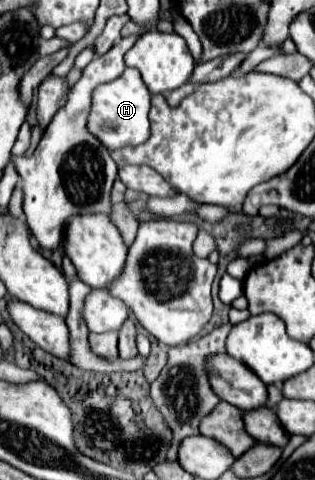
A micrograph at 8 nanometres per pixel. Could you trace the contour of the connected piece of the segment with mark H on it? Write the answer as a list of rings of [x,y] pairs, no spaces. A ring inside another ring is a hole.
[[[125,69],[121,77],[111,83],[99,85],[93,91],[93,107],[89,115],[89,131],[107,147],[119,149],[127,145],[141,145],[151,137],[151,123],[149,123],[149,107],[151,107],[151,93],[145,87],[141,73],[137,69]]]

